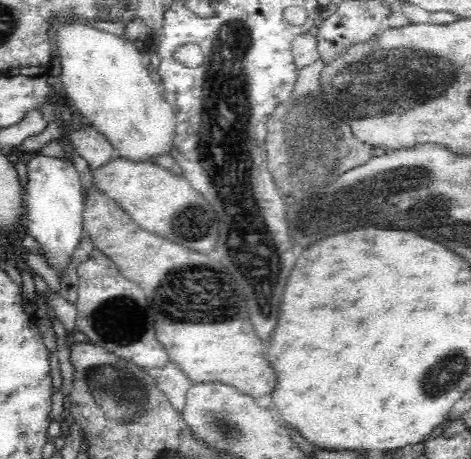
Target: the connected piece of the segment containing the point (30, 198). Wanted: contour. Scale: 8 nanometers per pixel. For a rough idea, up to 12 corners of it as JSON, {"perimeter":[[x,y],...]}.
{"perimeter":[[68,158],[26,163],[29,233],[59,275],[83,234]]}

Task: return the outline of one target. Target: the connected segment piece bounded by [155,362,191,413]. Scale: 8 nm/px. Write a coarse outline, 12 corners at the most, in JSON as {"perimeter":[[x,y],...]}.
{"perimeter":[[168,362],[155,386],[181,413],[191,385],[176,365]]}

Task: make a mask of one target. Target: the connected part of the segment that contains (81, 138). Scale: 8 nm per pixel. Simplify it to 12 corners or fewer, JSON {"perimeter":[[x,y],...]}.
{"perimeter":[[90,124],[72,130],[70,140],[91,169],[116,155]]}

